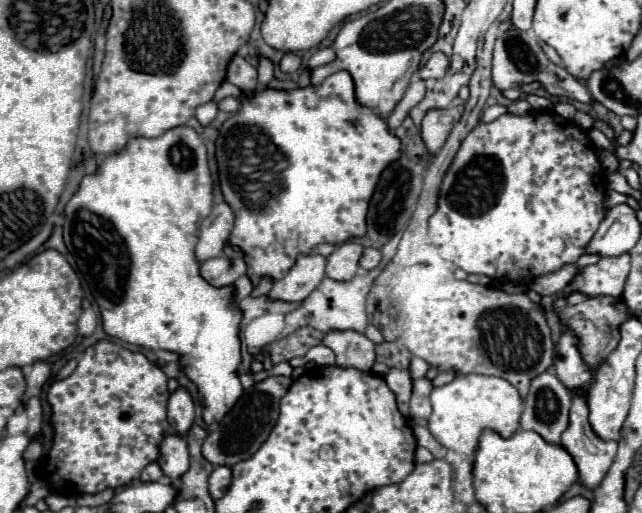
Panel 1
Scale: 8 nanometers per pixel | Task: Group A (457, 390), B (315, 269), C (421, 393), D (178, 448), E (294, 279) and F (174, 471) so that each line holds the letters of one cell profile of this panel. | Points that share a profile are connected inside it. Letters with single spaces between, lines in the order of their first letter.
A
B E
C
D F

